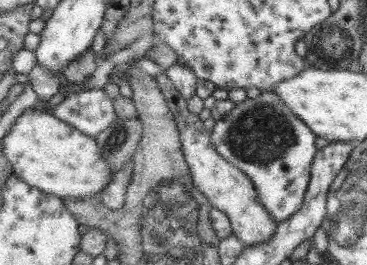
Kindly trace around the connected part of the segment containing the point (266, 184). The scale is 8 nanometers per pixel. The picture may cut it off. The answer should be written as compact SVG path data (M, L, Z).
M262 90L260 96L247 97L234 106L222 120L217 120L211 132L211 145L229 164L238 168L253 182L260 205L276 220L276 225L288 220L303 208L308 184L311 180L311 167L316 152L316 136L298 116L288 110L288 106L272 91Z

